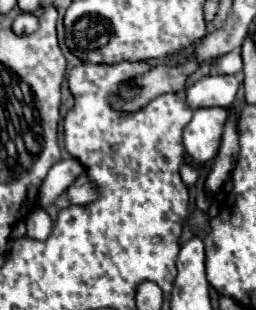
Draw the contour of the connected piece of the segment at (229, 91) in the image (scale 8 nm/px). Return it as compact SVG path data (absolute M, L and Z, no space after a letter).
M208 75L196 81L184 93L184 103L190 109L200 107L232 107L236 99L236 91L240 87L238 75Z

